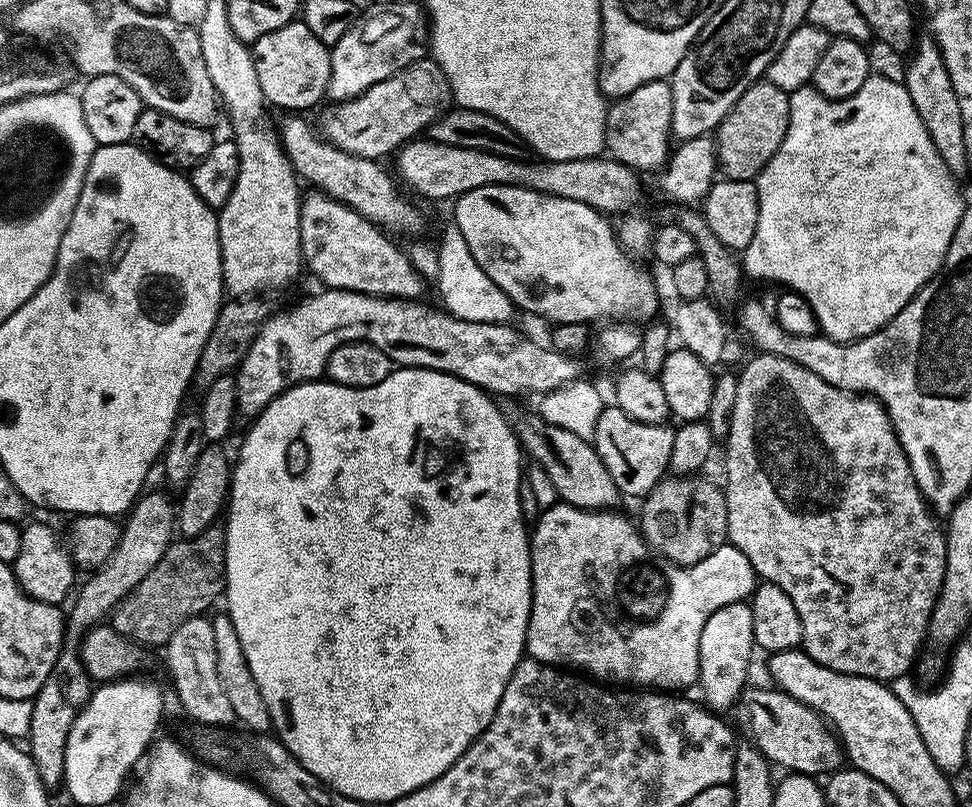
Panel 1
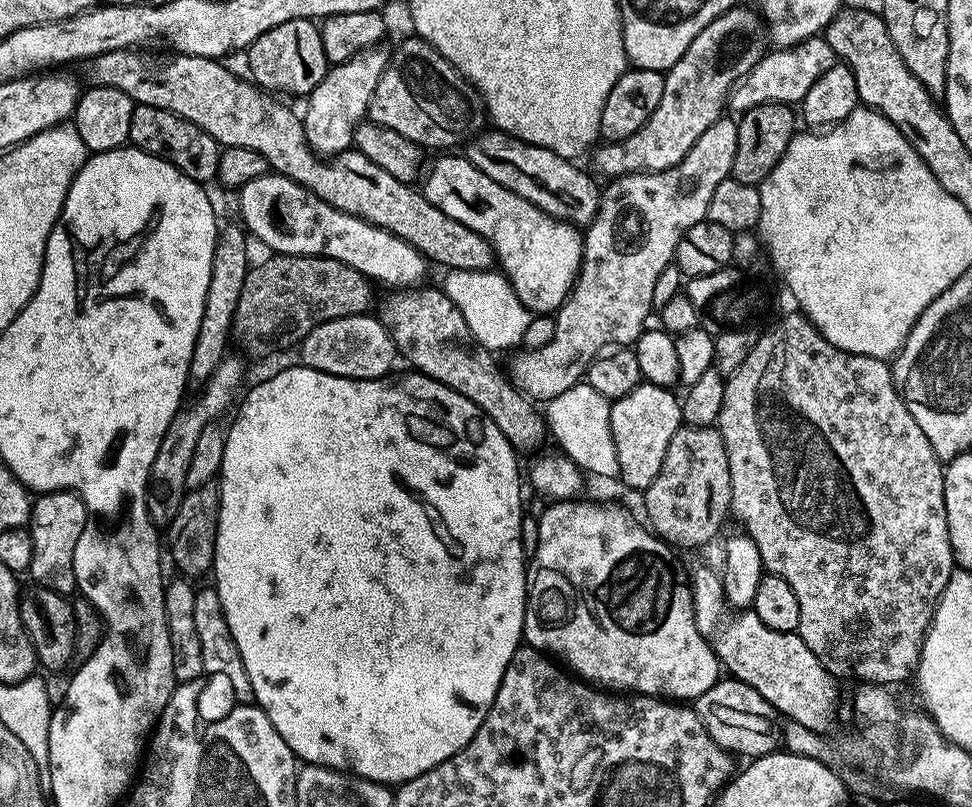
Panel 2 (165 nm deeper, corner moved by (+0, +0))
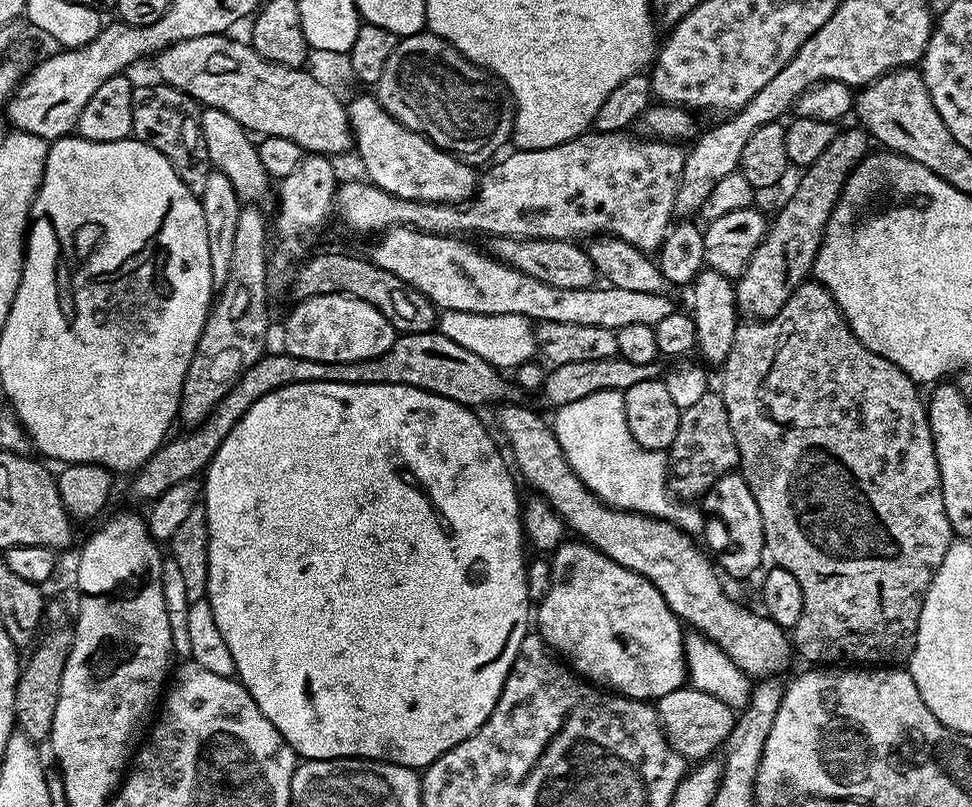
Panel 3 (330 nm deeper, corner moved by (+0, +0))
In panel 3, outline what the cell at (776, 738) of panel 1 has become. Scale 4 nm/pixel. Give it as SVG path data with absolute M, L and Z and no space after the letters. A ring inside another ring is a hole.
M685 686L666 694L655 701L656 713L660 715L660 725L664 728L664 736L678 754L682 754L689 762L707 760L713 755L716 747L723 745L736 725L734 709L718 697L700 692L697 688Z

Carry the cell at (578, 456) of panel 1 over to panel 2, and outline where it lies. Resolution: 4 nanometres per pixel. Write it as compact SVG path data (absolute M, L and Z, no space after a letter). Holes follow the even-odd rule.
M417 286L415 288L405 288L403 290L392 290L387 294L388 301L378 308L378 319L386 326L390 338L394 342L397 353L409 360L411 367L415 371L421 372L424 376L434 378L442 382L447 388L453 388L458 394L470 398L474 406L481 408L486 415L502 430L502 434L512 447L521 453L535 453L540 443L546 440L546 420L543 415L536 413L537 405L529 397L525 396L519 388L509 379L500 380L500 372L496 369L496 360L483 347L481 341L472 336L470 326L466 326L466 318L462 318L462 310L454 306L454 302L448 297L443 287L428 288L429 286Z

